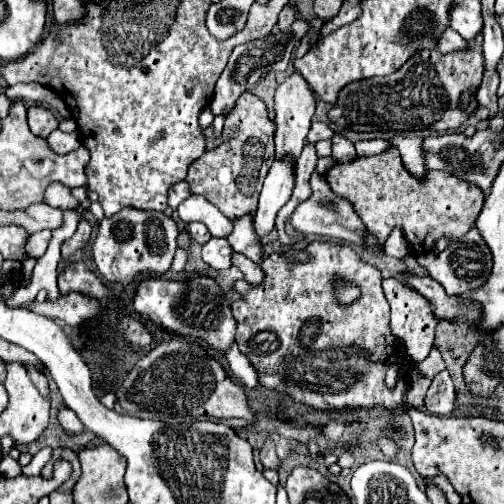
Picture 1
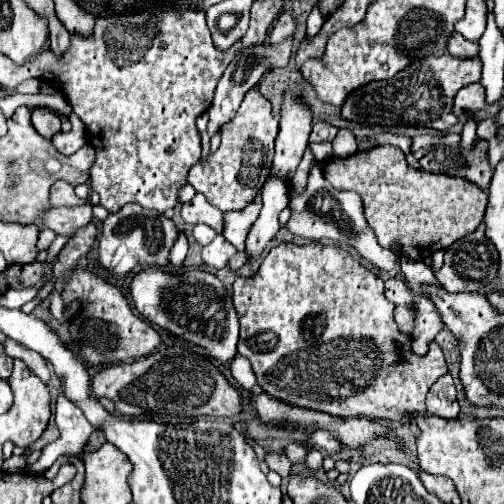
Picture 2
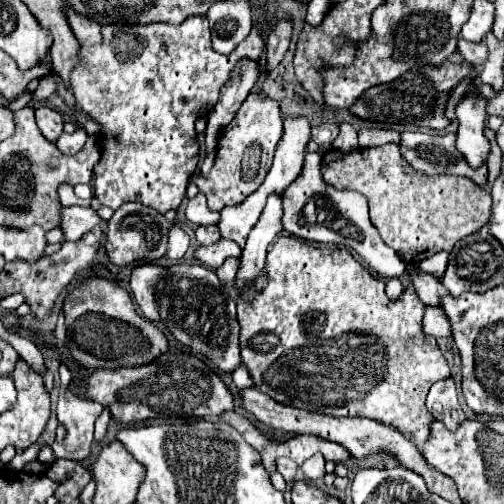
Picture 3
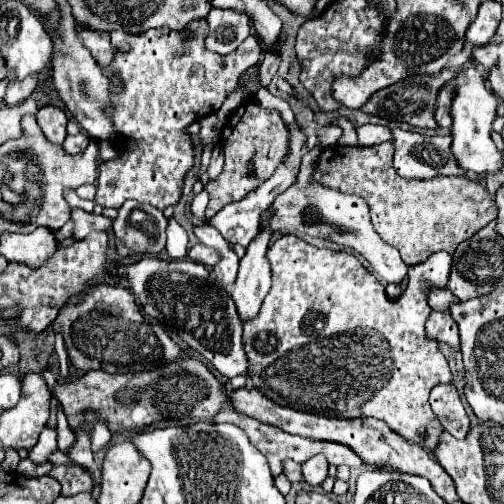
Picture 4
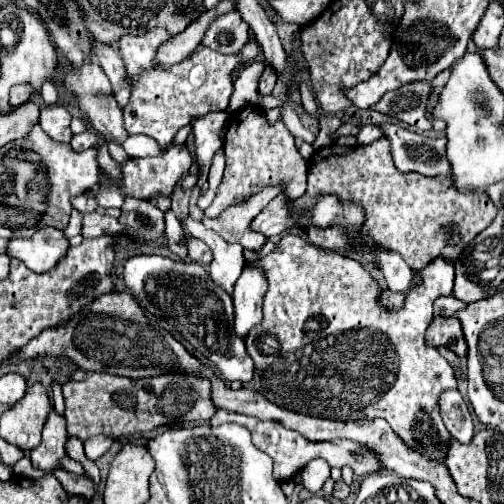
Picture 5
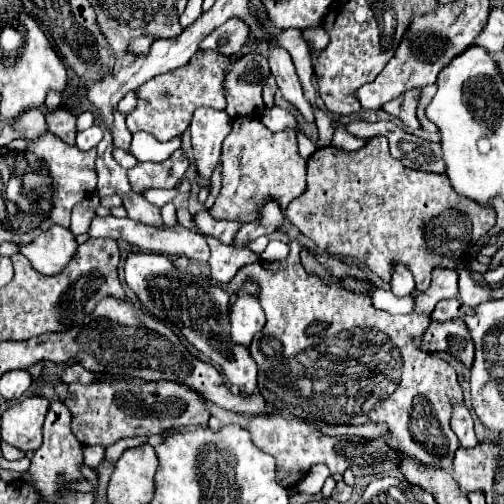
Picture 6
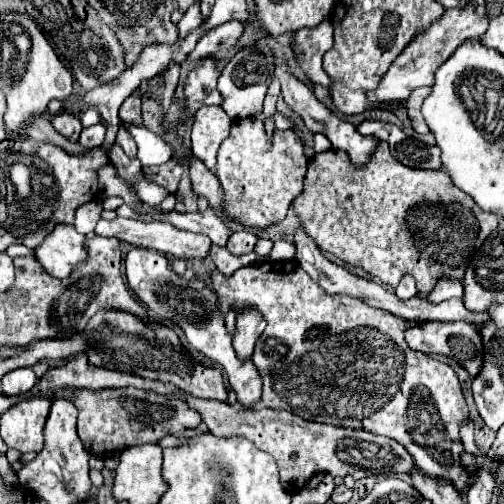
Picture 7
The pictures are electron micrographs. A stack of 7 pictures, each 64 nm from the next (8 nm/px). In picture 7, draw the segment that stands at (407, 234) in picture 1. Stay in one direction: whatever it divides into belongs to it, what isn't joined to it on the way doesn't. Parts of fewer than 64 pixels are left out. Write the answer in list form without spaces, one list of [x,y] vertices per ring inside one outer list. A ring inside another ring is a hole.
[[[380,142],[376,154],[364,168],[356,168],[346,152],[330,150],[316,154],[308,162],[308,174],[304,178],[304,190],[294,200],[294,210],[324,252],[338,256],[348,266],[358,266],[368,274],[380,278],[386,286],[396,288],[402,276],[410,274],[416,280],[416,288],[422,296],[428,296],[442,278],[464,280],[464,268],[478,244],[490,236],[498,226],[494,214],[484,212],[472,196],[460,192],[448,180],[444,170],[414,170],[400,164],[388,150],[388,142]]]

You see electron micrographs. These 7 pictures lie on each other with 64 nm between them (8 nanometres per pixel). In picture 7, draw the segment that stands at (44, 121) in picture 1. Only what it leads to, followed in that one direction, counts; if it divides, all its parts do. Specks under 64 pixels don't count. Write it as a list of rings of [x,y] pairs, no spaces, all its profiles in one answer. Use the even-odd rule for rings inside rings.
[[[66,112],[54,116],[54,118],[52,118],[52,126],[54,126],[62,136],[66,136],[70,142],[78,142],[78,136],[80,136],[80,132],[82,132],[80,120],[78,120],[76,116],[66,114]]]

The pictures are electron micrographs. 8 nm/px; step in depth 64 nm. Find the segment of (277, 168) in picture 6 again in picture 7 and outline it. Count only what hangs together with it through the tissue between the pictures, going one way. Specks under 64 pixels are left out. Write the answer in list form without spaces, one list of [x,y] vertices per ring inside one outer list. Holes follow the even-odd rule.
[[[242,118],[232,122],[230,136],[218,148],[216,164],[216,174],[226,192],[224,214],[260,232],[282,222],[292,200],[302,192],[306,164],[302,142],[292,130],[276,130],[276,138],[270,140],[262,120]]]

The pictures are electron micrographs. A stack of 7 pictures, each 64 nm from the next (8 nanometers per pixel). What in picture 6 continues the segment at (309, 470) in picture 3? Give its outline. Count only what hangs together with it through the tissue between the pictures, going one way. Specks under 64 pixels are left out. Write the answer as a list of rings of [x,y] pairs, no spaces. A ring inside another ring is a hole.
[[[318,464],[318,466],[312,466],[310,472],[298,482],[298,490],[300,492],[306,492],[306,494],[318,494],[322,490],[322,484],[324,480],[330,476],[328,468],[324,464]]]

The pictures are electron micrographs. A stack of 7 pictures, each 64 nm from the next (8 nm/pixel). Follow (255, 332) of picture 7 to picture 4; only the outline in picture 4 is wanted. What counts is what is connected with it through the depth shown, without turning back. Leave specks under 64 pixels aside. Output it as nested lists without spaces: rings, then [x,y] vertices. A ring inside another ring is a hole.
[[[260,230],[258,238],[248,246],[246,256],[240,260],[238,278],[232,286],[232,300],[238,308],[240,322],[254,320],[260,312],[260,304],[270,290],[270,264],[266,260],[266,248],[272,232]]]

